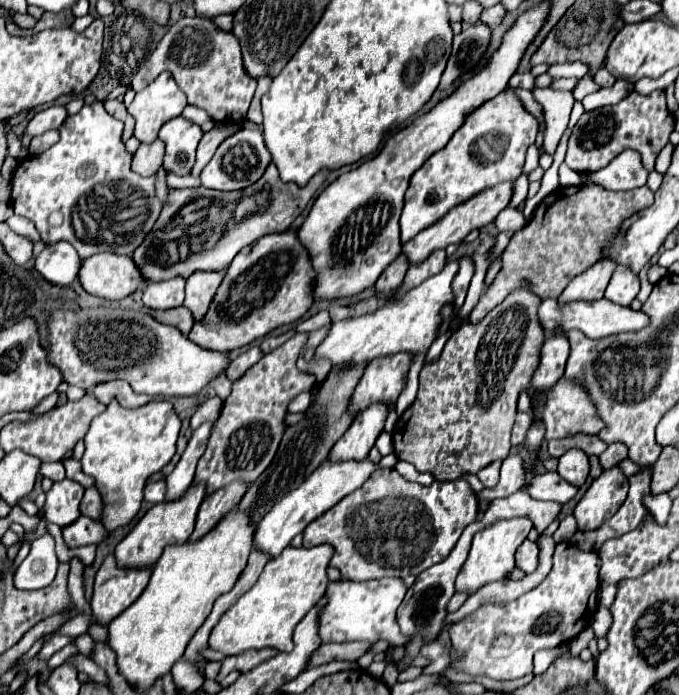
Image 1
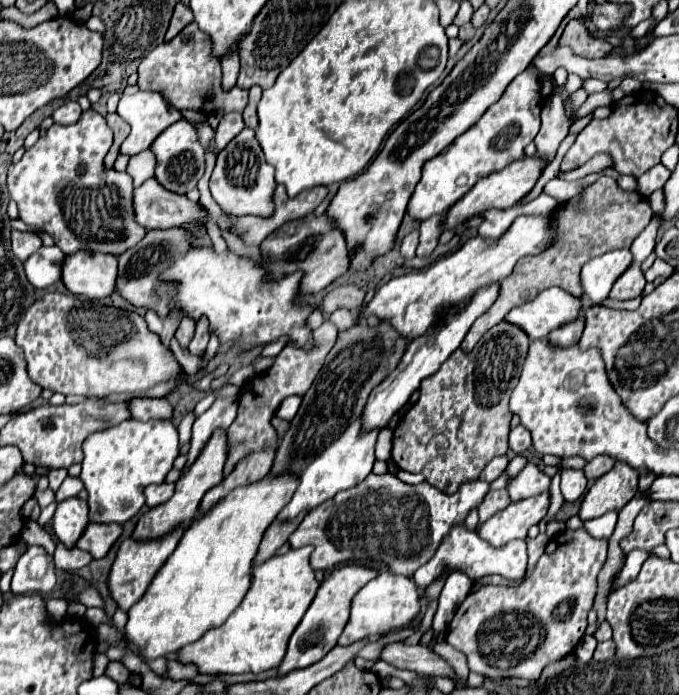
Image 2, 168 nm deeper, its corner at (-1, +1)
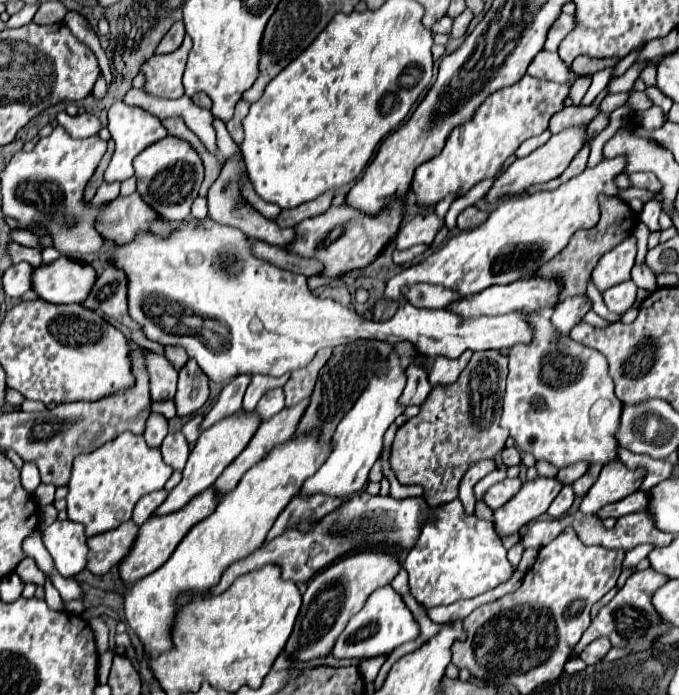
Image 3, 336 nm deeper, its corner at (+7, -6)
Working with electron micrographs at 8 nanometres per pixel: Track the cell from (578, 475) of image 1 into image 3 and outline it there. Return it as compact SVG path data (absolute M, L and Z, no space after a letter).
M566 484L566 486L560 490L560 494L554 498L554 502L550 504L548 514L554 516L554 518L560 518L560 516L564 516L564 514L568 512L568 508L572 506L572 502L574 502L574 490L572 490L570 484Z

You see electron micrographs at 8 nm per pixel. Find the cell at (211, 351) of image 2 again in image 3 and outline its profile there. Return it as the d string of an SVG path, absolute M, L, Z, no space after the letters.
M168 398L168 400L152 400L152 410L164 414L166 418L172 418L176 414L176 404L174 404L174 398Z

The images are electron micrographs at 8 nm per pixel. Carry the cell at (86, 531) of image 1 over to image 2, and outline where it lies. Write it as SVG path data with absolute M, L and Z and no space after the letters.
M90 523L78 541L78 549L88 551L94 559L102 559L120 535L122 525L118 523Z

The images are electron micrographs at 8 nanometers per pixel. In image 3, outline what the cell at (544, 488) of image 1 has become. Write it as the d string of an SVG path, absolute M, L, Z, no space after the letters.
M506 478L506 480L494 484L494 486L486 492L484 502L486 502L492 510L496 510L496 508L500 508L502 504L506 504L506 500L510 500L512 496L516 496L516 494L520 492L520 488L522 488L522 480L520 480L520 478L512 478L512 480Z

